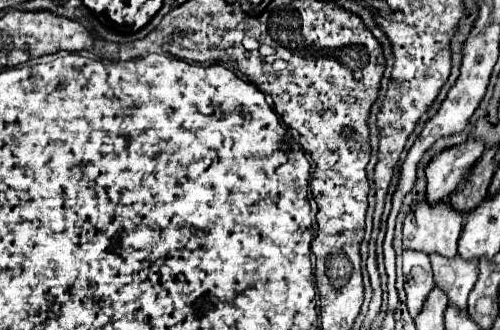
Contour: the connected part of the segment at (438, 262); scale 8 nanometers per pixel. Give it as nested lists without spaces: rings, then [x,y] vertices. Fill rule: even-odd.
[[[430,254],[434,282],[448,294],[448,300],[466,314],[466,300],[478,278],[478,260],[466,260],[462,256],[444,258],[440,254]]]

